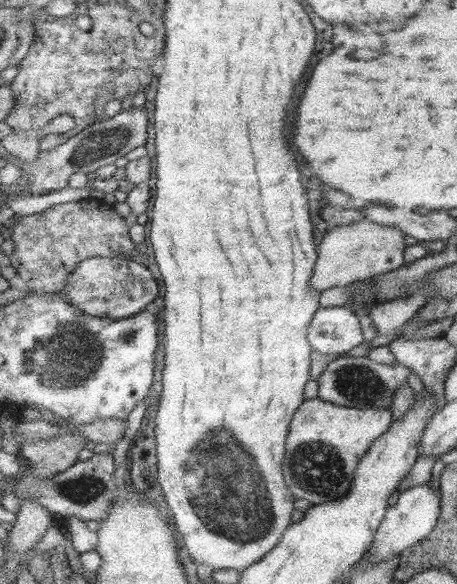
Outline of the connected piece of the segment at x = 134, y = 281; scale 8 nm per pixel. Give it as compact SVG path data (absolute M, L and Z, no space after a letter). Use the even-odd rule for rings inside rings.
M101 256L81 264L68 281L68 288L59 297L92 315L120 320L143 312L158 300L160 293L158 279L146 264L118 256Z

